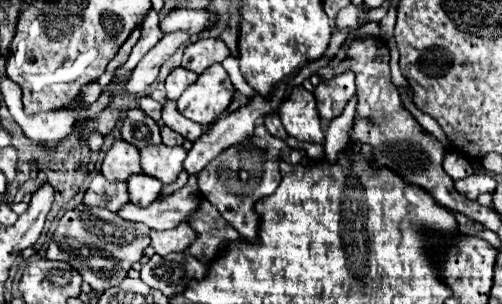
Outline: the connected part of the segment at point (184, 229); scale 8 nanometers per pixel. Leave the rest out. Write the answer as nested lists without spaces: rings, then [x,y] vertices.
[[[184,222],[184,224],[180,224],[180,228],[172,228],[172,230],[168,230],[168,232],[156,232],[156,230],[152,230],[152,232],[150,232],[150,238],[152,238],[150,246],[156,250],[156,254],[168,256],[168,254],[172,254],[172,252],[182,252],[182,250],[186,250],[186,248],[194,242],[196,234],[194,234],[194,230]]]

